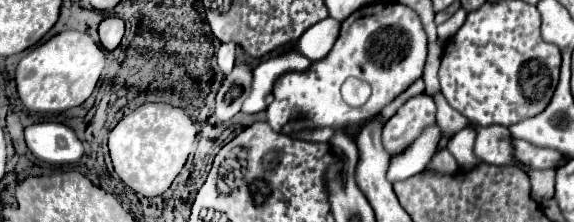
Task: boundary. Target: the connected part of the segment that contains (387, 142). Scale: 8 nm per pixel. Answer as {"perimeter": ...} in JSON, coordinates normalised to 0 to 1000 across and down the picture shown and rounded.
{"perimeter":[[[735,419],[707,455],[666,581],[666,653],[679,707],[686,707],[686,689],[700,689],[700,671],[707,671],[707,653],[714,653],[714,635],[735,599],[735,581],[760,563],[756,527],[760,473],[753,428]]]}

